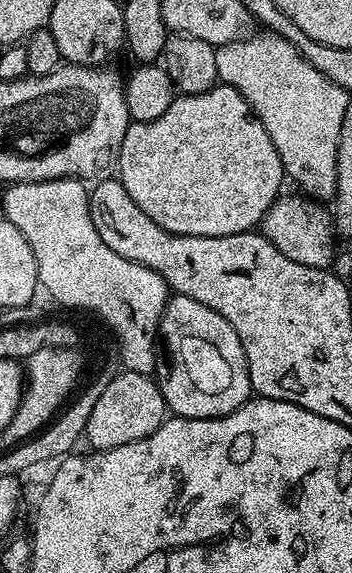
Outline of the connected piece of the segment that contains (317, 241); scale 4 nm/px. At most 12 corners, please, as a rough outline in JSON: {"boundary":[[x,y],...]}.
{"boundary":[[280,195],[262,235],[285,258],[327,268],[335,256],[332,213]]}

